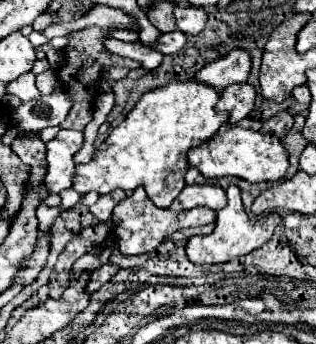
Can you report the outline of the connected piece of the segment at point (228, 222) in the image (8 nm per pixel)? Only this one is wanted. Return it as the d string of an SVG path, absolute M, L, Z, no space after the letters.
M230 185L226 189L226 195L228 195L228 205L218 211L216 227L212 223L202 227L184 229L170 236L171 240L188 240L186 253L188 253L188 259L192 263L196 263L196 265L204 265L204 263L224 263L224 261L232 261L236 257L242 257L242 255L246 255L246 253L262 247L272 237L272 233L274 233L274 227L276 225L268 225L266 223L268 217L266 219L250 219L246 215L246 211L242 207L242 199L240 199L240 189L236 185Z

